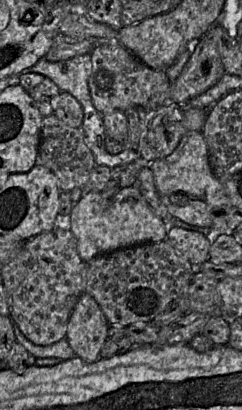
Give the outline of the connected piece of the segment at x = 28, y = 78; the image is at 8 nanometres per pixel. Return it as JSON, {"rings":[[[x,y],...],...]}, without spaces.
{"rings":[[[23,73],[19,84],[35,100],[43,117],[54,112],[53,100],[62,91],[50,78],[39,73]]]}

